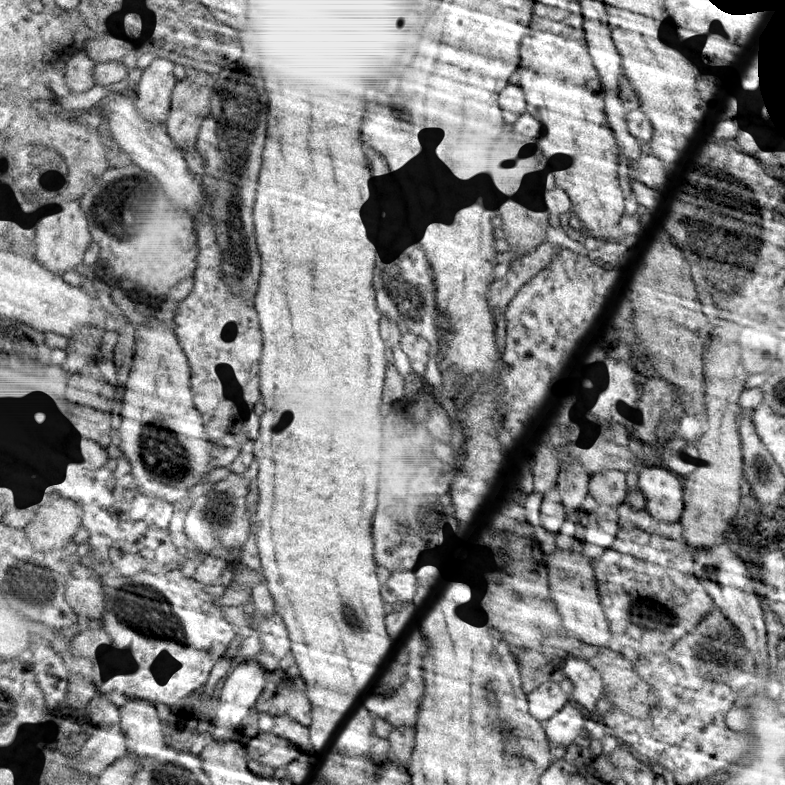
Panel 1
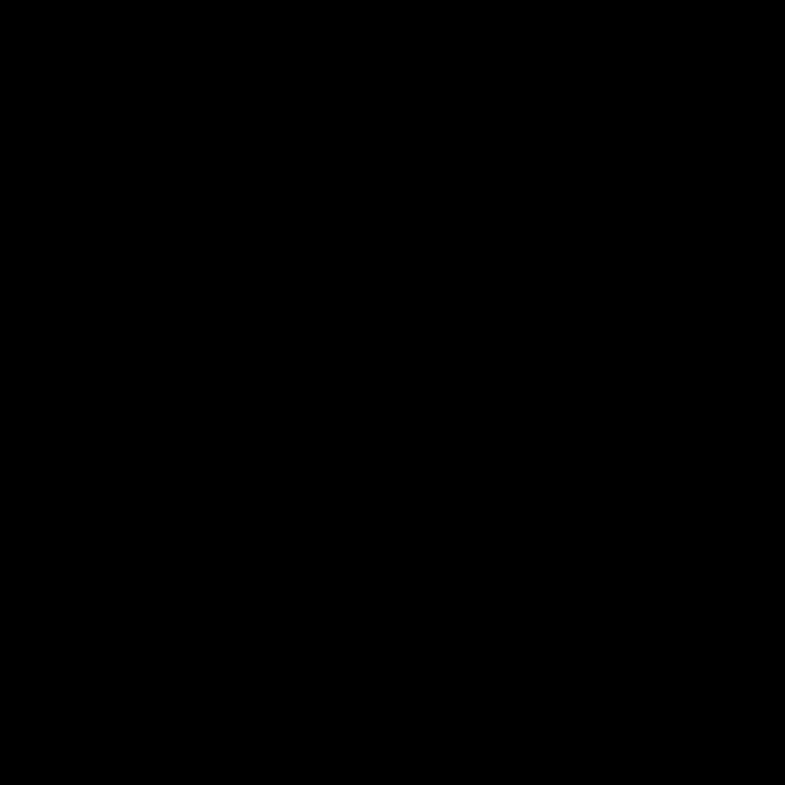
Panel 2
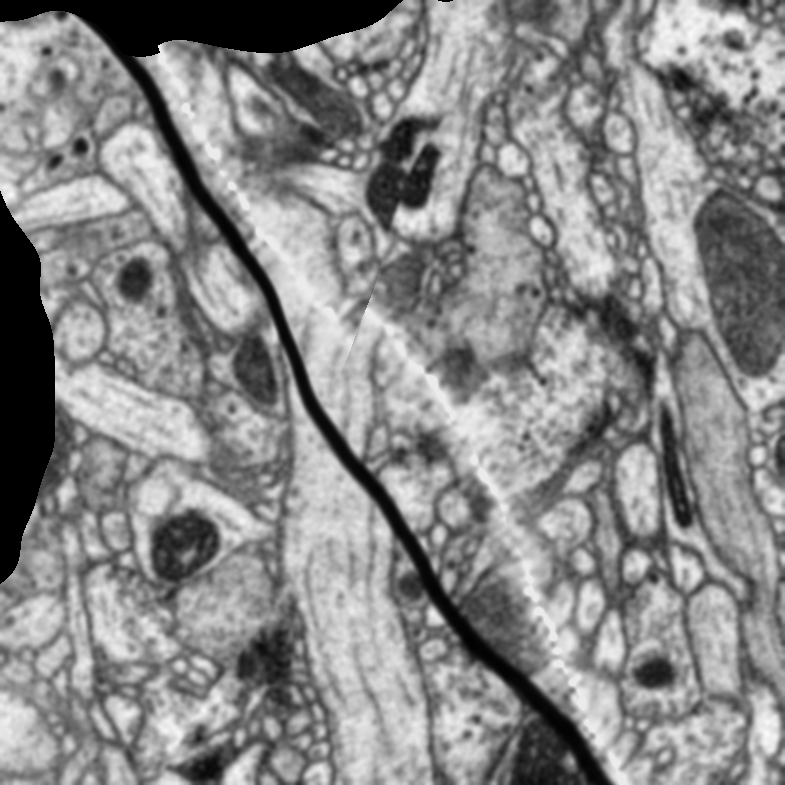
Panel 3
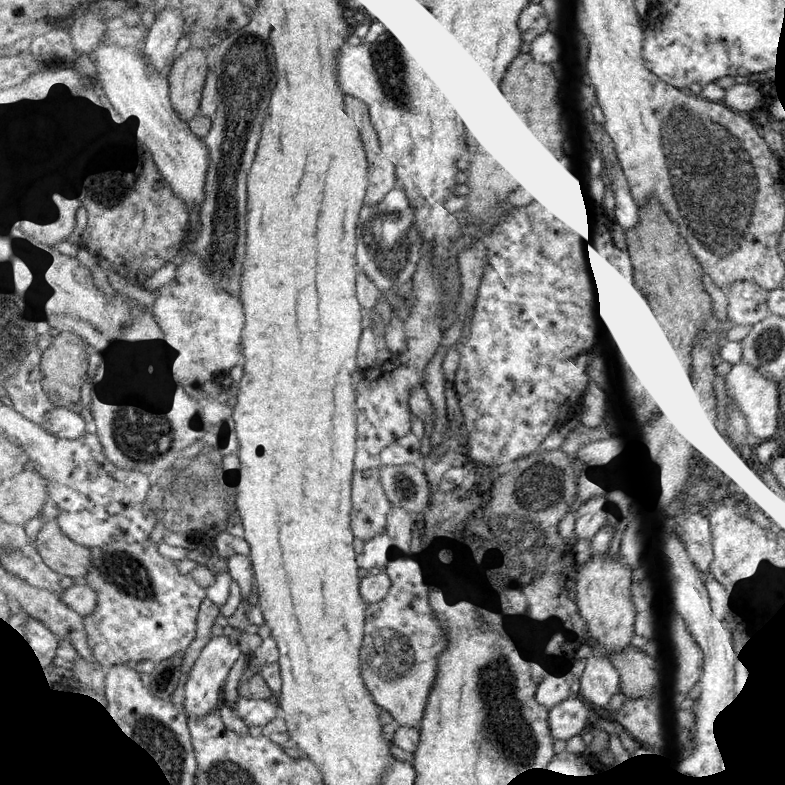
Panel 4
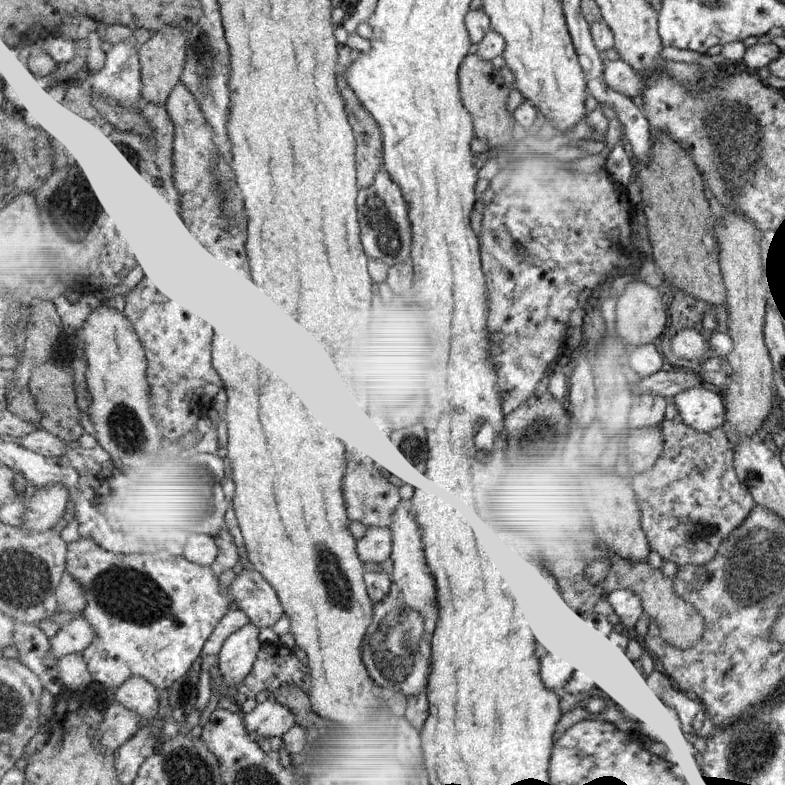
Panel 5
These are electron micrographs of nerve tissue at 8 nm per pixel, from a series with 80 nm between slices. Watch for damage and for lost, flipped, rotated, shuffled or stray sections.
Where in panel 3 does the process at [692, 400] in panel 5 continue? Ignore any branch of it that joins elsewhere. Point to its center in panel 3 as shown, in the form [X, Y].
[688, 572]

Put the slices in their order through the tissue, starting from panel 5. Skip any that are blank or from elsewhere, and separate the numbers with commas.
5, 1, 4, 3

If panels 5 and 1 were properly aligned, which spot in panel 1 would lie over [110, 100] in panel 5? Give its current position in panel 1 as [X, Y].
[140, 130]

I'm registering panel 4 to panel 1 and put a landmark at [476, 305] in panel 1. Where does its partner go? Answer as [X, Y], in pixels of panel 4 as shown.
[454, 268]

